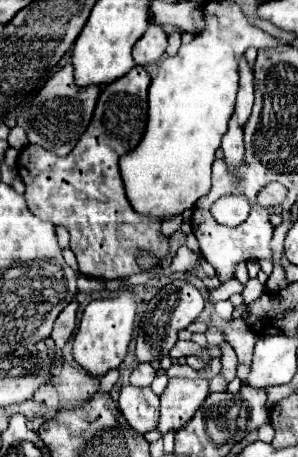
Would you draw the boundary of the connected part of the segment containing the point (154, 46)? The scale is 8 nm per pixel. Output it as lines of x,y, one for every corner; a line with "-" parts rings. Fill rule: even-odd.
152,22
152,24
148,26
148,30
144,32
144,36
134,44
134,50
132,50
134,62
136,62
138,66
156,62
156,60
160,60
162,54
166,52
166,46
168,46
168,36
166,36
164,28

